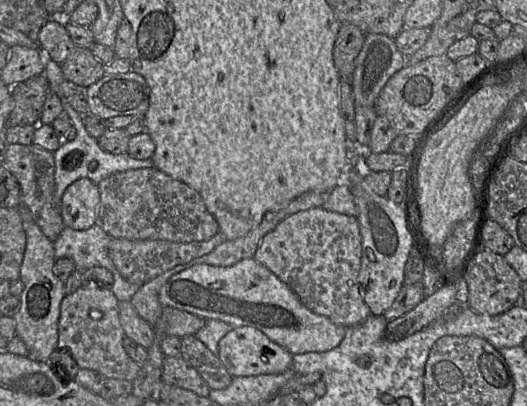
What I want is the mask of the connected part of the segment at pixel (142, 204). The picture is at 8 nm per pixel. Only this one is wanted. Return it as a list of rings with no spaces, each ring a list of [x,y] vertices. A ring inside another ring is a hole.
[[[155,167],[117,172],[97,186],[100,203],[95,224],[111,238],[188,243],[208,240],[219,232],[219,225],[200,194]]]

